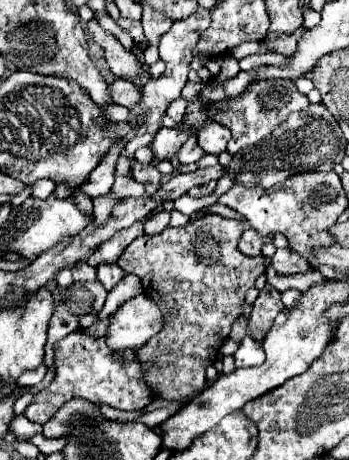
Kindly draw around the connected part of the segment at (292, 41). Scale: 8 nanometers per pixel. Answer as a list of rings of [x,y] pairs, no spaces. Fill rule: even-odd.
[[[299,28],[295,34],[283,34],[283,36],[275,38],[275,40],[267,40],[265,42],[267,52],[277,52],[277,54],[285,54],[285,56],[293,54],[295,52],[295,46],[297,46],[297,40],[303,34],[303,30],[305,28]]]

